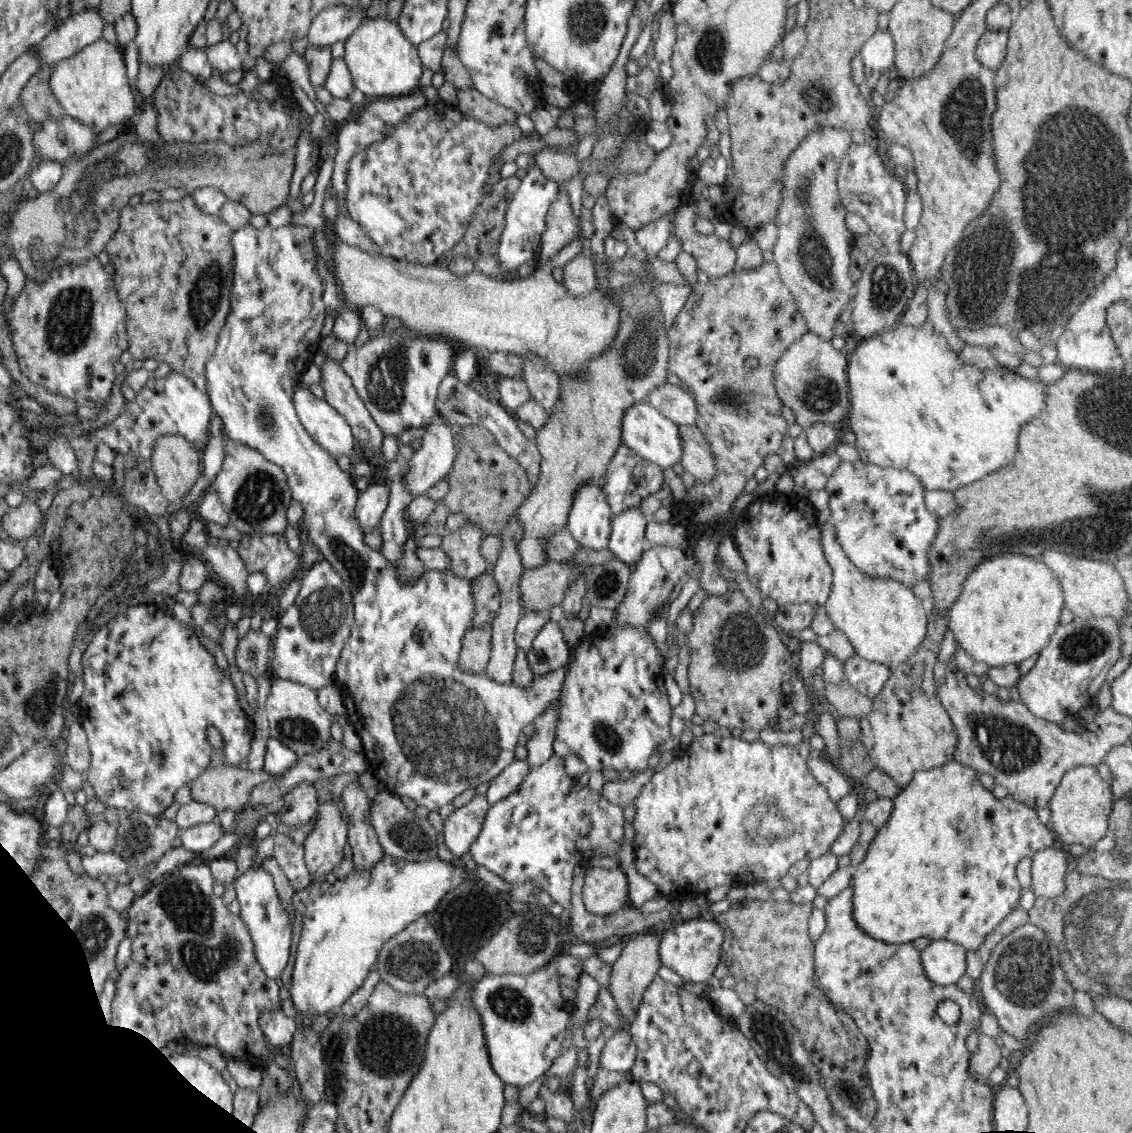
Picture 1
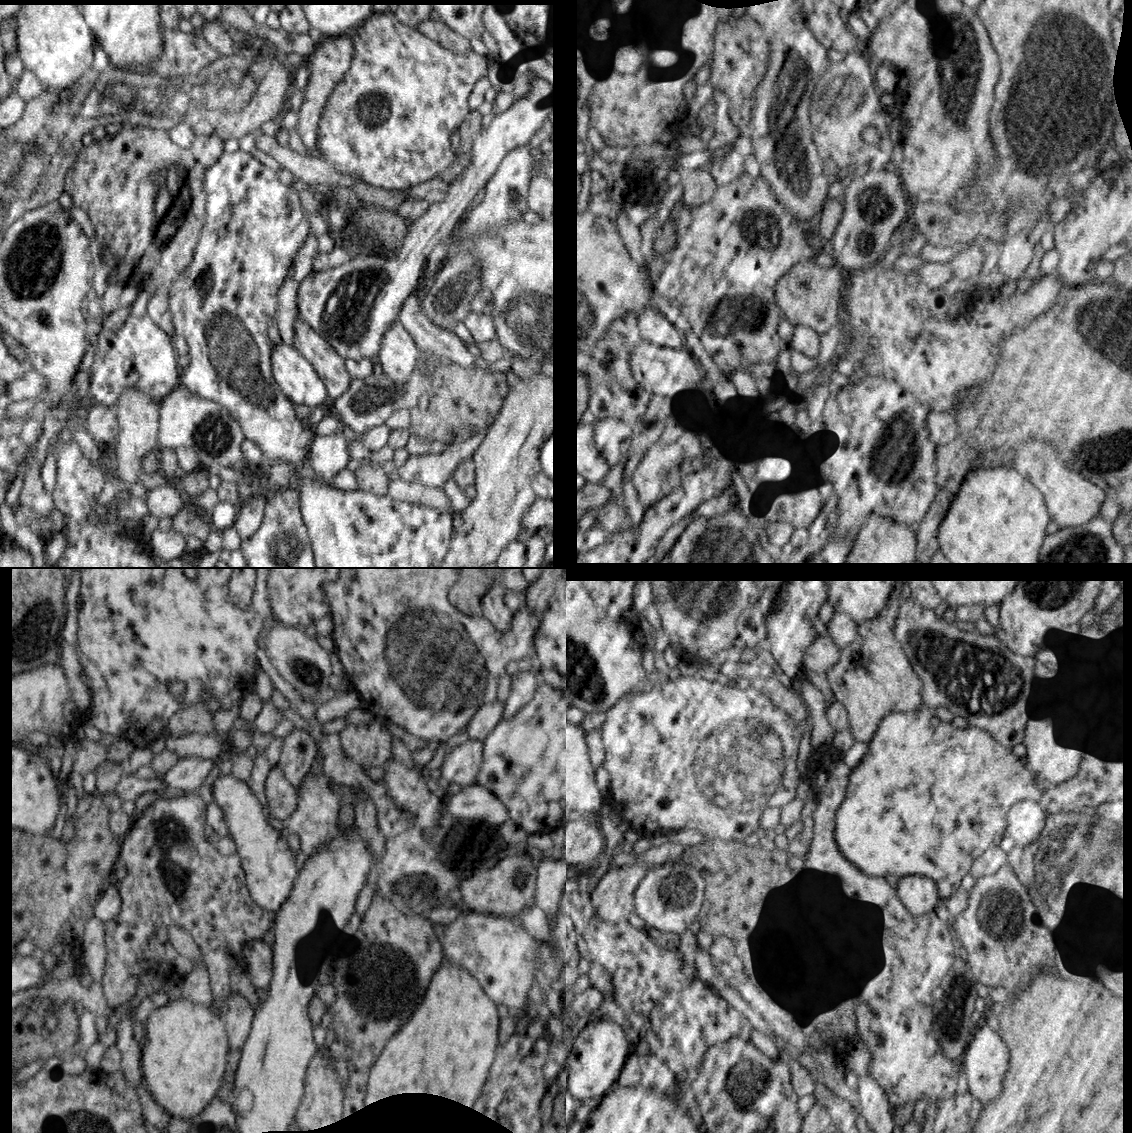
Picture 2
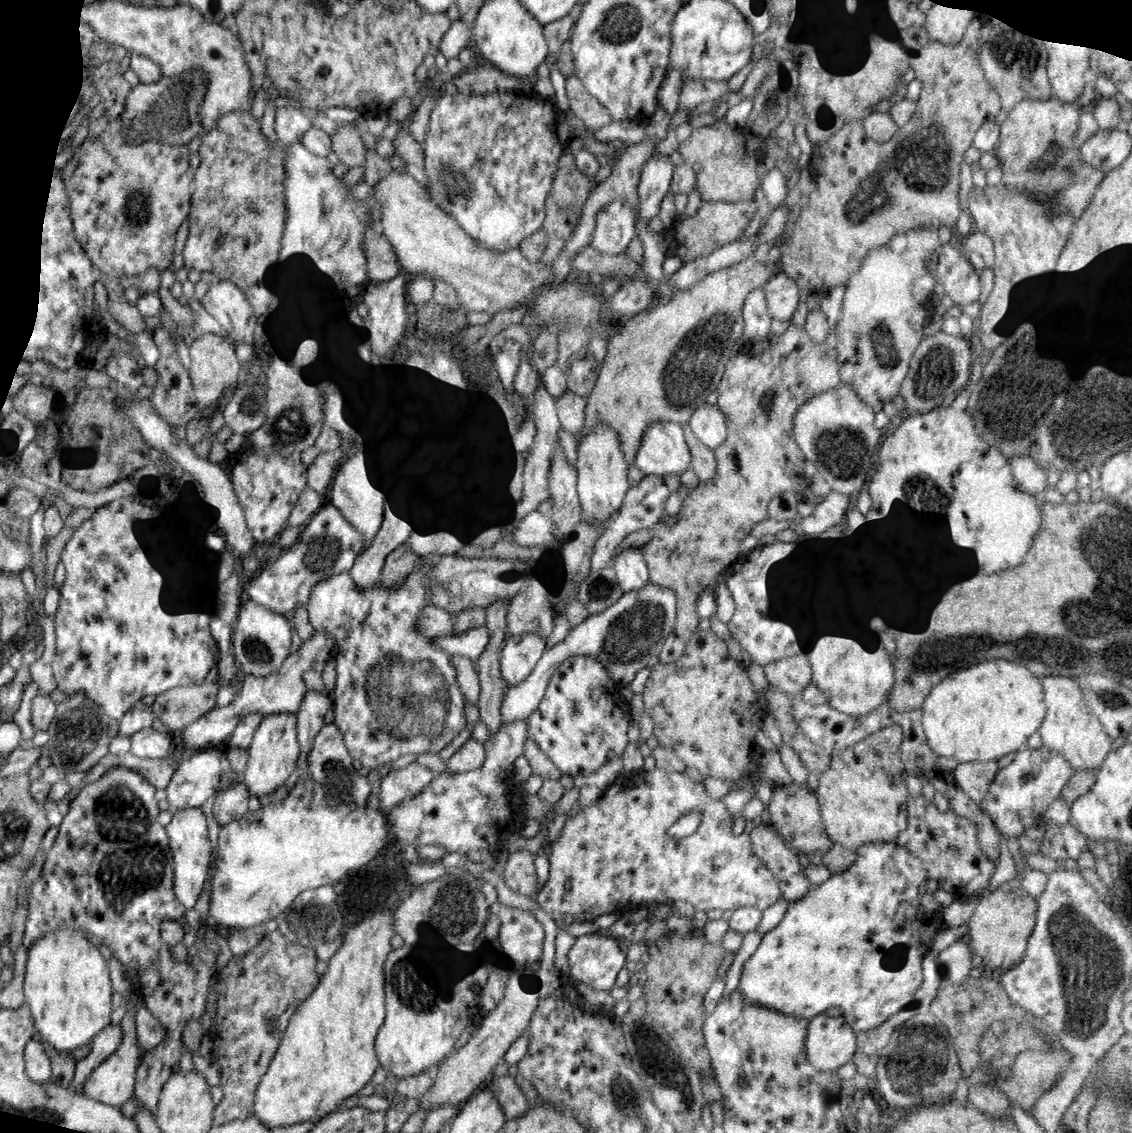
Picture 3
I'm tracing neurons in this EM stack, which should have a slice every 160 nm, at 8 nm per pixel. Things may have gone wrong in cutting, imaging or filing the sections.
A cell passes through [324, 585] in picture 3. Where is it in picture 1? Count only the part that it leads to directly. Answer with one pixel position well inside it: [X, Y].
[429, 732]

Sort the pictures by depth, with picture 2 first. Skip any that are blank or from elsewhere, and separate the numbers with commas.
2, 1, 3

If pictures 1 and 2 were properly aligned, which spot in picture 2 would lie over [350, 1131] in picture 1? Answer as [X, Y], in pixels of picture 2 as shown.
[342, 1064]

